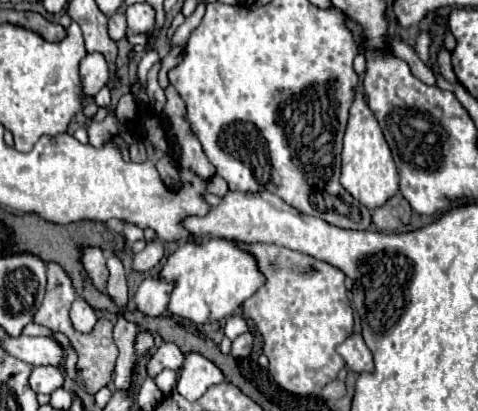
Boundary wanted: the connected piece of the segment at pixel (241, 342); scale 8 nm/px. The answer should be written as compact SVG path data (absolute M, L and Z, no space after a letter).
M246 332L246 334L240 334L234 342L232 342L232 356L234 358L242 358L242 356L248 356L250 354L250 350L252 350L252 342L254 342L254 338L252 338L252 334L250 332Z

